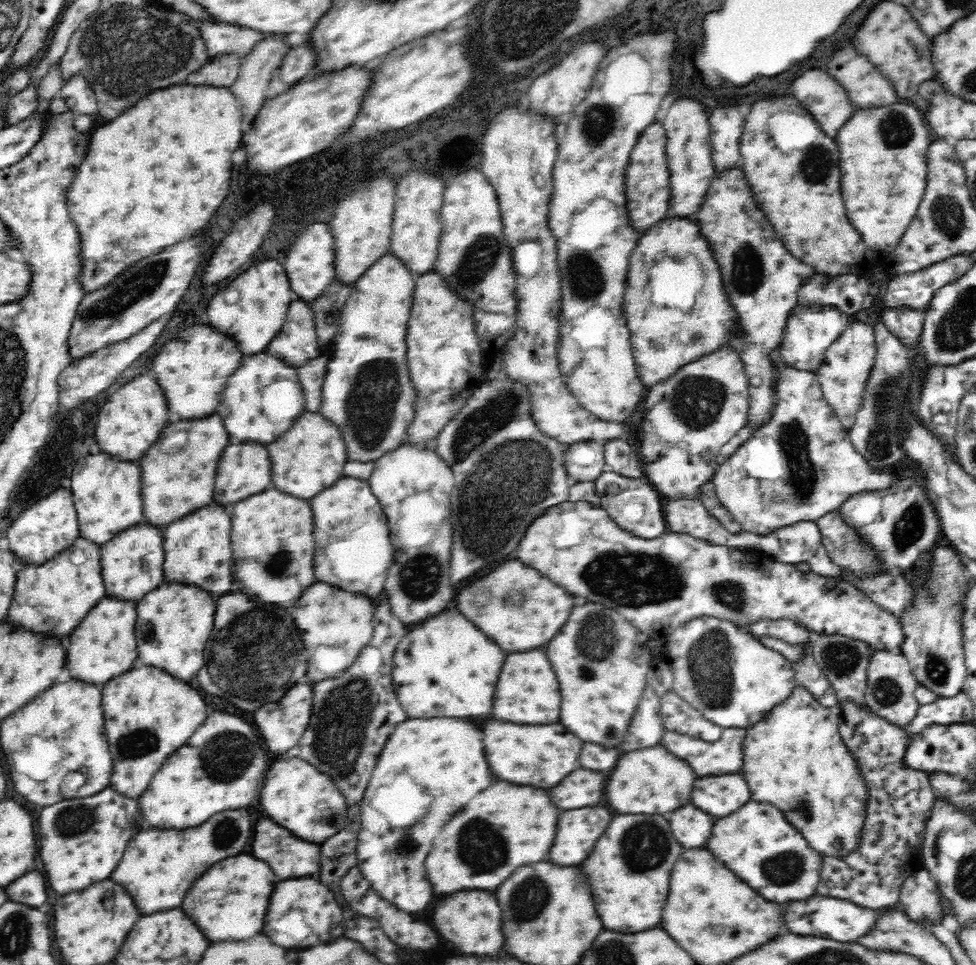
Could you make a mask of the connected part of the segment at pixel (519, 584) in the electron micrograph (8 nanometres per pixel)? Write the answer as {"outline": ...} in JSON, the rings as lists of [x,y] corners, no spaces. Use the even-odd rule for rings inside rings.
{"outline":[[[510,560],[498,566],[488,576],[464,586],[458,594],[456,606],[468,620],[474,620],[474,624],[478,624],[478,628],[482,628],[486,636],[494,638],[496,644],[506,652],[526,652],[548,644],[558,634],[558,630],[566,624],[570,612],[573,611],[574,596],[568,594],[564,588],[552,584],[548,578],[540,576],[538,570],[524,566],[518,560]],[[506,590],[520,590],[524,594],[524,604],[519,609],[504,605],[502,596],[506,596]],[[480,595],[490,597],[490,600],[486,604],[479,604],[477,598]]]}

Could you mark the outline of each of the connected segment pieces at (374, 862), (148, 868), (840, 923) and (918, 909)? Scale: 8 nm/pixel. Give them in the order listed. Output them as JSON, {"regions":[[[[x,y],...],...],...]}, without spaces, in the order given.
{"regions":[[[[410,718],[397,724],[378,757],[361,802],[357,866],[380,897],[400,910],[416,912],[432,904],[432,886],[426,880],[424,864],[432,838],[442,832],[442,824],[454,812],[496,780],[486,762],[482,740],[484,734],[476,722]]],[[[246,808],[218,812],[206,824],[186,830],[160,830],[150,828],[130,840],[122,862],[112,874],[118,884],[122,884],[142,914],[152,914],[160,910],[178,908],[190,890],[190,886],[216,862],[236,856],[246,850],[252,838],[252,818]]],[[[816,894],[806,902],[794,901],[783,904],[783,911],[786,912],[786,926],[790,933],[802,934],[802,936],[820,936],[820,938],[832,938],[838,942],[856,943],[860,936],[868,935],[877,926],[877,910],[863,908],[836,898],[829,898]]],[[[924,868],[917,871],[902,885],[902,912],[917,923],[920,923],[922,918],[941,920],[938,890],[937,884],[930,879],[930,874]]]]}

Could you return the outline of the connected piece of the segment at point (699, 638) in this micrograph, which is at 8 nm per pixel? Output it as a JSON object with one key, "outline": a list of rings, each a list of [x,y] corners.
{"outline":[[[692,618],[662,641],[662,656],[672,666],[672,687],[706,720],[724,729],[748,728],[760,722],[799,685],[793,663],[782,653],[766,648],[744,627],[724,618]]]}

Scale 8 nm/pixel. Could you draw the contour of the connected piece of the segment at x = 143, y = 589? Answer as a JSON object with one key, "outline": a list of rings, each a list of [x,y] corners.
{"outline":[[[138,523],[118,532],[112,540],[101,545],[102,576],[108,596],[126,600],[140,600],[164,580],[163,528],[149,523]]]}

